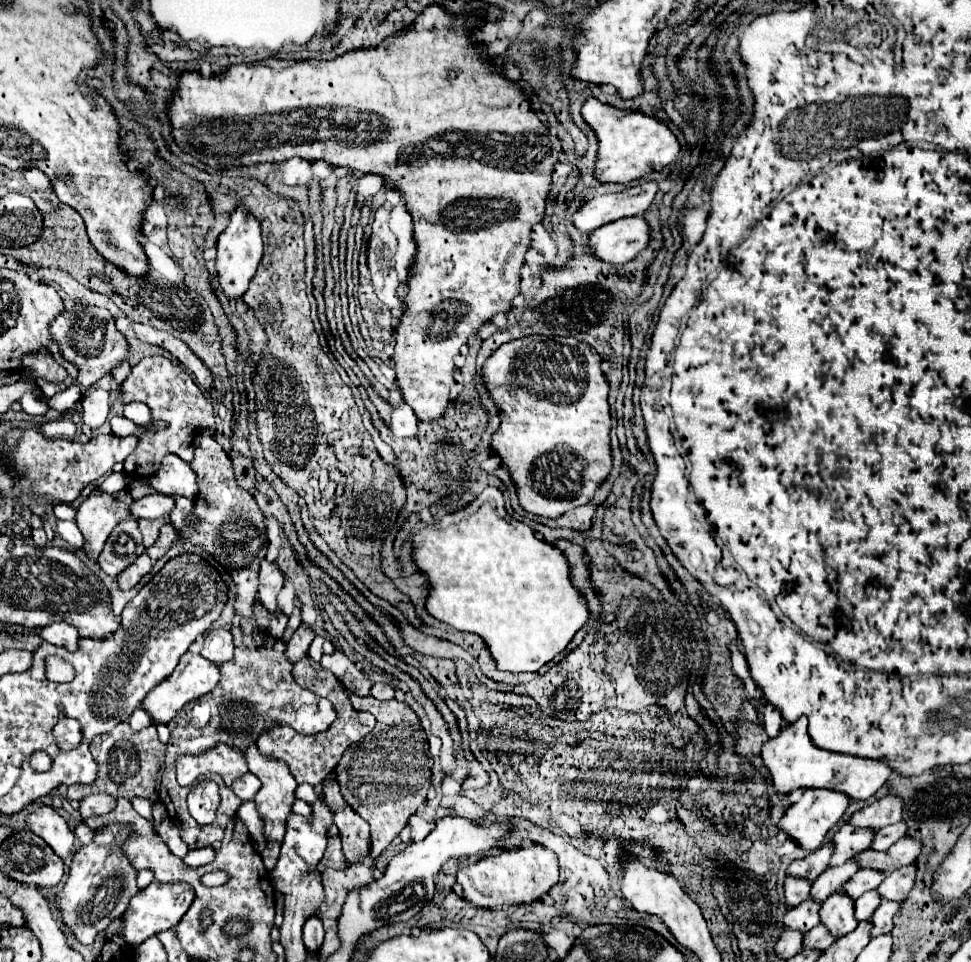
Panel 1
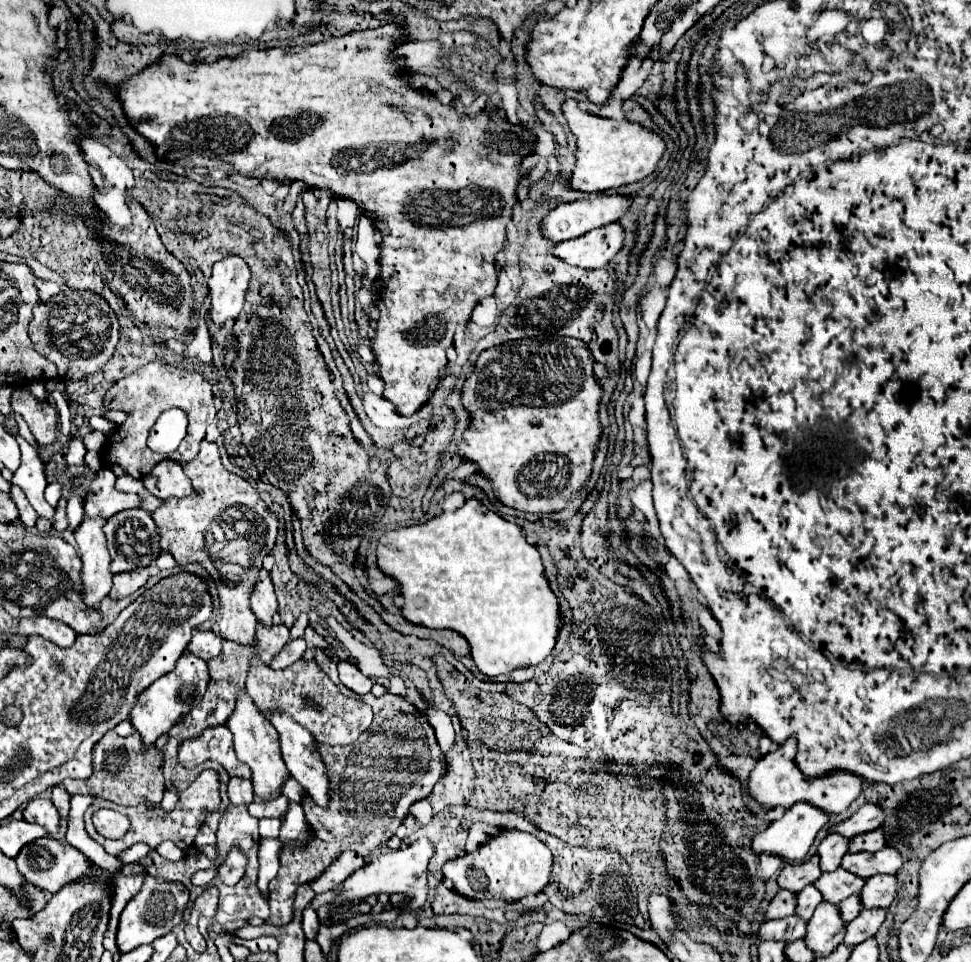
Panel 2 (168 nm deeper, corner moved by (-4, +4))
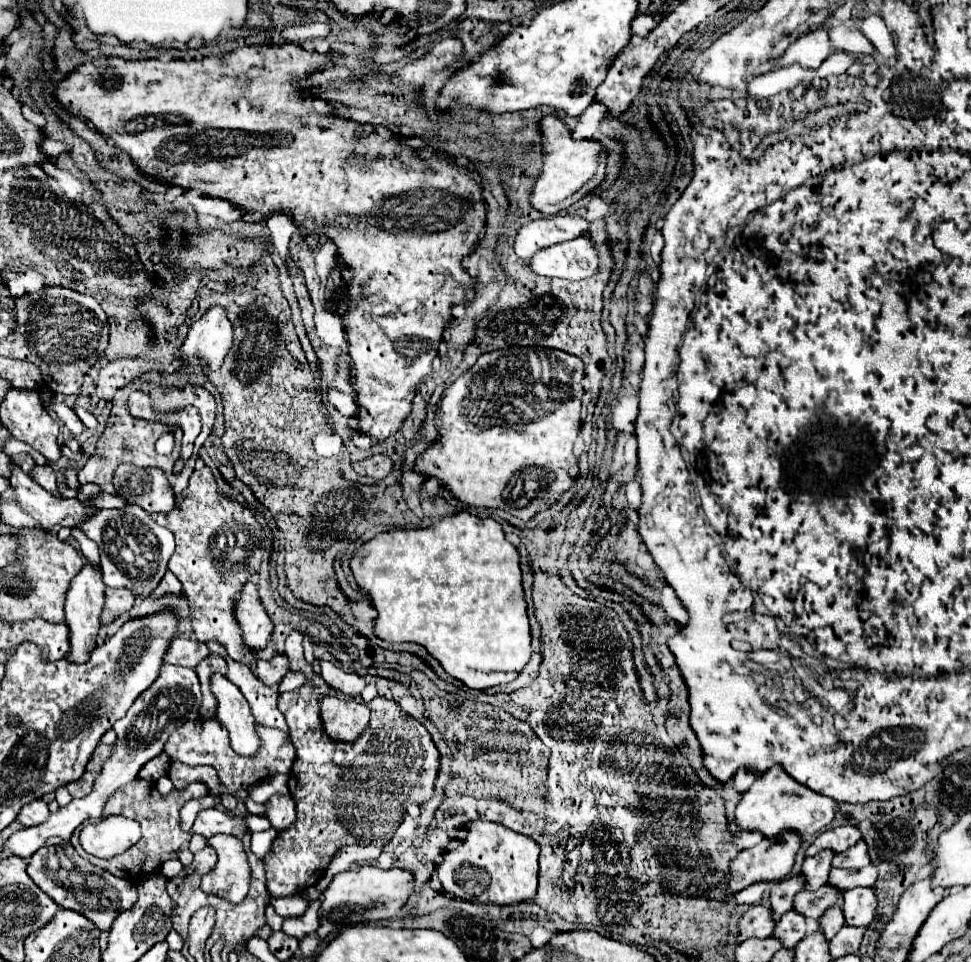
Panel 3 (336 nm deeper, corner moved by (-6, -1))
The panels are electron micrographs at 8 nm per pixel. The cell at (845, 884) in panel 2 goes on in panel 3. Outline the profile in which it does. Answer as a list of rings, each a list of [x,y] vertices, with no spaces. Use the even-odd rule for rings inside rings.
[[[824,885],[818,891],[800,891],[798,897],[794,897],[794,911],[800,911],[804,917],[818,919],[826,911],[828,905],[834,905],[842,897],[842,891],[830,889],[830,885]]]

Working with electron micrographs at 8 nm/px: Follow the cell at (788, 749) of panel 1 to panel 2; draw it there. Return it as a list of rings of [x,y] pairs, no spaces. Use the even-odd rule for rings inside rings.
[[[796,736],[788,738],[784,744],[780,744],[776,748],[776,752],[770,752],[756,762],[756,768],[750,774],[748,792],[764,808],[776,808],[776,806],[790,808],[792,804],[806,800],[806,802],[812,802],[814,806],[822,808],[828,814],[838,814],[838,812],[844,812],[862,794],[864,784],[866,784],[864,778],[854,776],[844,770],[834,770],[826,776],[818,776],[818,778],[808,780],[808,776],[804,776],[804,772],[800,772],[794,756],[796,756]]]

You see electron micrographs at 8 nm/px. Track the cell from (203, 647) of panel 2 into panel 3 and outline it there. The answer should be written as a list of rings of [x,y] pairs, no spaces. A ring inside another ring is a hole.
[[[176,637],[170,645],[170,649],[166,649],[164,663],[174,663],[174,665],[182,665],[182,667],[196,667],[208,653],[210,653],[208,647],[202,645],[200,641]]]

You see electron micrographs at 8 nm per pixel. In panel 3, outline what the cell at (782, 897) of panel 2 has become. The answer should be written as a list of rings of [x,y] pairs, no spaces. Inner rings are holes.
[[[750,907],[740,919],[738,919],[738,943],[756,937],[756,939],[764,939],[770,937],[772,929],[774,929],[774,919],[768,907]]]

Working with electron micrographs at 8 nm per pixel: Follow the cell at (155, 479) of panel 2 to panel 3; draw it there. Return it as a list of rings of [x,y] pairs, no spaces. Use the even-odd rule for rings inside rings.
[[[118,465],[112,483],[118,497],[126,503],[142,507],[148,513],[168,513],[176,505],[172,487],[160,469]]]

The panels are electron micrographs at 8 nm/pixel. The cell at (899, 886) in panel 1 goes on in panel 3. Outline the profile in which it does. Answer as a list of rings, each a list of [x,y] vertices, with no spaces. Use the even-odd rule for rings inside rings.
[[[858,887],[850,889],[842,895],[842,913],[846,919],[846,925],[870,925],[876,915],[876,895],[870,887]]]

